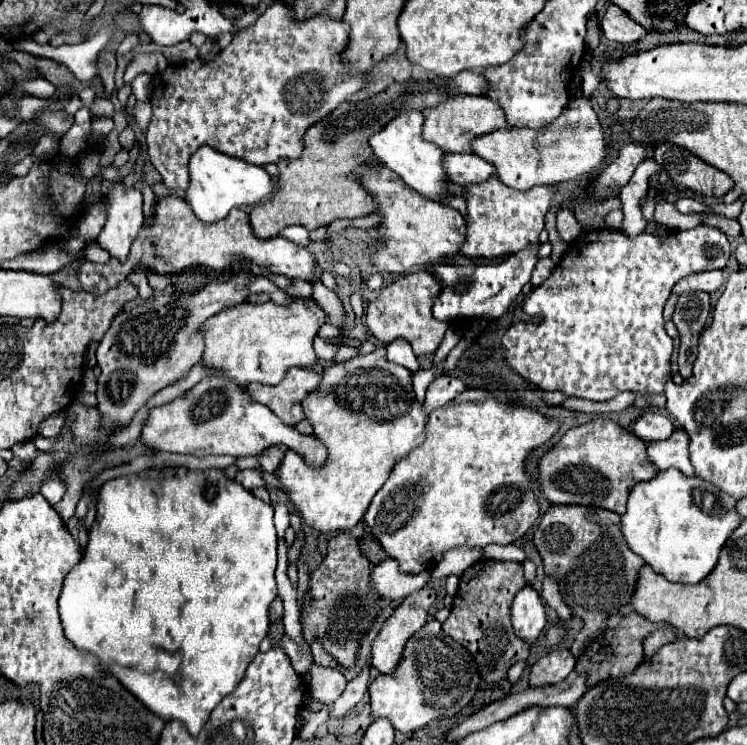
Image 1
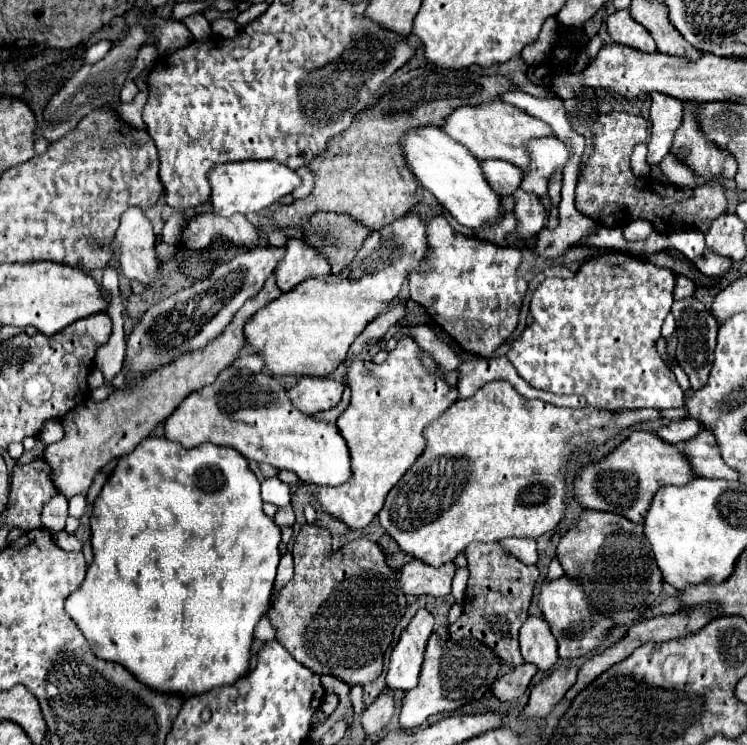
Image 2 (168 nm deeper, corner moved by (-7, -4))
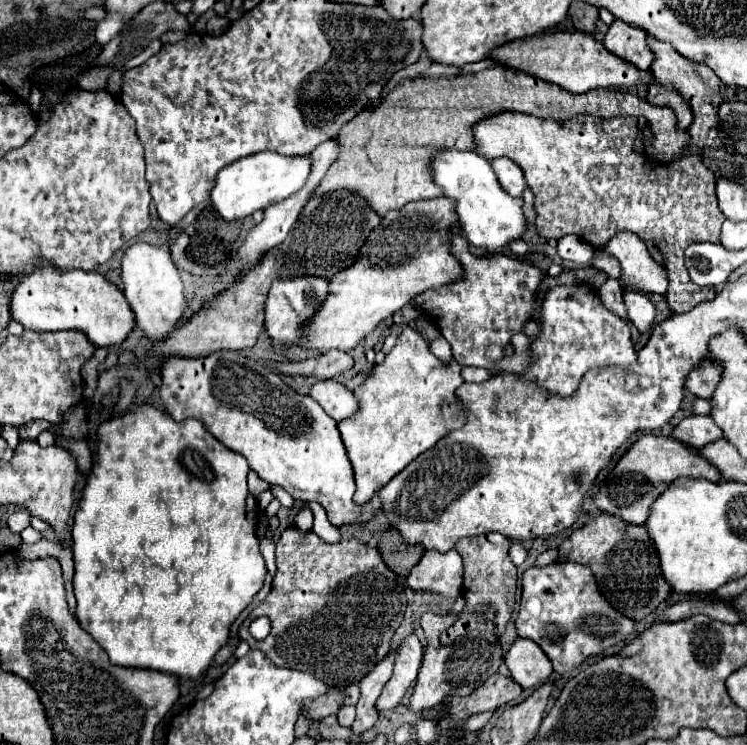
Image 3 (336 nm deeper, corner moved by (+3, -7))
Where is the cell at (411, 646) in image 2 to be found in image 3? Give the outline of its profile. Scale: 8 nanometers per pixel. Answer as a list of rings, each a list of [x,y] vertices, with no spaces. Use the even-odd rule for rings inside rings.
[[[412,633],[412,635],[404,637],[396,649],[394,673],[392,673],[390,681],[384,685],[384,691],[378,699],[378,711],[394,709],[402,701],[408,687],[414,683],[414,679],[418,675],[420,661],[422,661],[422,645],[420,645],[418,637]]]

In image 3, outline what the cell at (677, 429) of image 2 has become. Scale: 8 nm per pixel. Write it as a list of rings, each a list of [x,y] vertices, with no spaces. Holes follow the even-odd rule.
[[[692,415],[682,419],[670,433],[670,437],[678,439],[680,443],[692,445],[696,449],[704,447],[710,441],[716,441],[722,437],[722,431],[714,421],[710,421],[708,415]]]

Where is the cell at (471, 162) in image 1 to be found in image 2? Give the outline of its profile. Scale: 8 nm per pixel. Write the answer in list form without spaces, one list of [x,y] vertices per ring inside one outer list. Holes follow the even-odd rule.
[[[484,160],[482,170],[490,182],[490,186],[500,196],[514,194],[522,184],[522,170],[504,160]]]

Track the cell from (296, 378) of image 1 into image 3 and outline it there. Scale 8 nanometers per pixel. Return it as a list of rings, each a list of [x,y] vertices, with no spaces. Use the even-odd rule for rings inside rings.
[[[316,381],[310,387],[308,397],[318,401],[322,405],[322,409],[334,421],[342,421],[342,419],[350,417],[352,413],[356,413],[356,409],[358,409],[356,399],[352,397],[352,391],[348,391],[344,385],[340,385],[336,381]]]

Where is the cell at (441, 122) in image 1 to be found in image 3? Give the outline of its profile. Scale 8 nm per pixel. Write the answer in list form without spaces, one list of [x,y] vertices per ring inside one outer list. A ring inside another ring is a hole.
[[[502,111],[502,113],[496,113],[496,115],[490,115],[490,117],[480,119],[480,121],[474,125],[472,133],[474,133],[474,153],[478,153],[478,155],[482,155],[482,157],[486,157],[486,159],[508,157],[508,159],[514,159],[514,163],[518,163],[518,167],[522,169],[522,173],[524,173],[524,177],[526,177],[528,187],[532,189],[532,193],[534,193],[534,197],[536,197],[536,201],[534,201],[534,209],[536,209],[536,213],[538,213],[538,217],[536,217],[536,229],[538,229],[538,233],[540,233],[542,237],[546,237],[546,239],[550,239],[550,237],[562,239],[564,235],[574,233],[574,235],[582,237],[586,243],[590,243],[590,245],[594,245],[596,249],[600,249],[600,247],[604,247],[604,245],[610,241],[610,237],[612,237],[616,231],[632,231],[632,233],[636,233],[636,235],[646,243],[648,253],[652,255],[652,259],[658,261],[662,267],[666,267],[668,277],[670,277],[670,287],[668,287],[668,293],[666,293],[664,297],[668,299],[668,305],[670,305],[676,313],[686,313],[686,311],[694,309],[698,303],[714,299],[716,291],[710,289],[710,287],[698,287],[698,285],[694,285],[694,283],[690,281],[690,275],[688,275],[686,267],[684,267],[684,249],[686,249],[690,243],[694,243],[694,241],[716,241],[716,243],[718,243],[718,241],[720,241],[720,227],[722,227],[722,223],[724,223],[724,213],[718,209],[718,201],[716,201],[716,177],[714,177],[714,173],[702,163],[700,155],[684,155],[680,161],[676,161],[676,163],[672,163],[672,165],[662,165],[662,163],[656,163],[656,165],[654,165],[652,161],[648,161],[648,165],[646,165],[646,161],[634,153],[634,143],[636,143],[636,135],[638,135],[636,117],[602,119],[602,117],[592,117],[592,115],[578,115],[578,117],[572,117],[572,119],[564,121],[564,123],[560,123],[560,121],[554,121],[554,119],[540,119],[540,117],[534,117],[534,115],[516,113],[516,111]]]

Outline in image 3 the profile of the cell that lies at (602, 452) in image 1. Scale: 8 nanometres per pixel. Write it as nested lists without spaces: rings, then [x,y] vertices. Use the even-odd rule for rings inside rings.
[[[642,435],[636,443],[618,459],[610,475],[602,481],[600,491],[592,497],[594,505],[600,511],[606,511],[614,517],[620,517],[632,525],[644,525],[648,519],[648,509],[654,499],[666,491],[670,481],[678,477],[704,477],[708,481],[718,481],[720,473],[704,461],[696,451],[688,449],[684,443],[664,437],[664,435]]]

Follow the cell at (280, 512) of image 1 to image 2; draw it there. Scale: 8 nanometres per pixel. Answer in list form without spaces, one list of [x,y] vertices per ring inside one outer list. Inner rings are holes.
[[[266,478],[262,482],[262,500],[272,502],[276,506],[288,506],[290,504],[290,490],[280,478]]]

